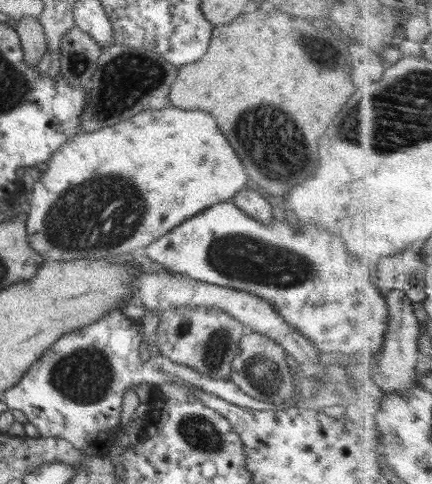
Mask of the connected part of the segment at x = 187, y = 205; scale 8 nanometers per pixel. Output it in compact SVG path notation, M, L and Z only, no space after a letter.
M173 105L163 109L145 110L133 117L117 123L112 127L105 127L95 132L79 132L64 143L47 162L48 169L42 173L39 181L35 182L32 190L32 198L29 201L30 211L26 214L25 227L27 230L27 242L33 250L43 256L43 259L62 262L77 258L112 258L122 253L129 253L141 247L147 247L169 230L177 227L191 216L211 207L214 203L229 202L241 191L249 186L249 175L235 155L235 149L227 143L225 135L219 131L215 118L206 111L184 110Z

